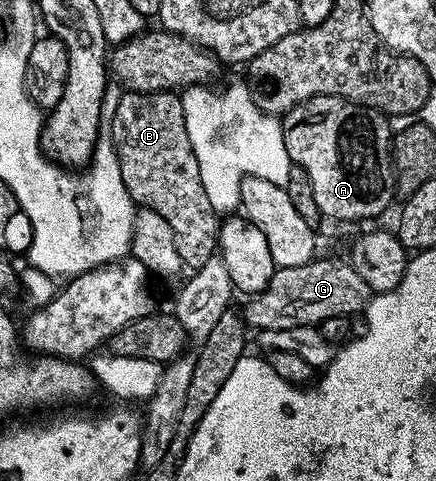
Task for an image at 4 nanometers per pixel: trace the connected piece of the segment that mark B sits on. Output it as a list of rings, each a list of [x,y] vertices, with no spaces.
[[[131,90],[121,95],[116,114],[112,117],[110,138],[111,144],[115,146],[115,157],[120,167],[121,181],[125,185],[125,190],[128,191],[134,204],[156,211],[167,220],[177,237],[176,249],[183,266],[192,271],[199,269],[208,263],[208,259],[216,255],[220,221],[200,180],[199,163],[184,123],[182,98],[179,94],[167,90],[147,93]]]

